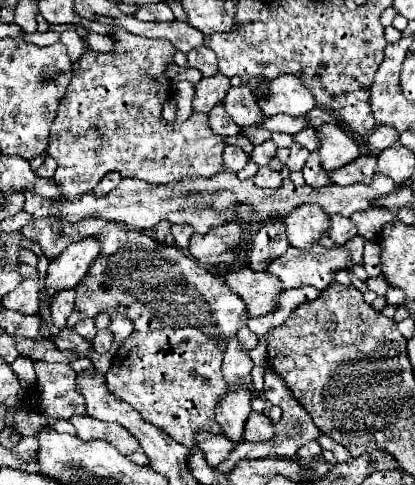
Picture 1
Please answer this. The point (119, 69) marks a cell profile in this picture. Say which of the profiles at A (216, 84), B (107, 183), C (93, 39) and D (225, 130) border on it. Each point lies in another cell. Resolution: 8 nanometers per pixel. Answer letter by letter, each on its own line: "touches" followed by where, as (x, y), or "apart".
A: touches (200, 111)
B: touches (107, 174)
C: touches (106, 51)
D: touches (211, 129)

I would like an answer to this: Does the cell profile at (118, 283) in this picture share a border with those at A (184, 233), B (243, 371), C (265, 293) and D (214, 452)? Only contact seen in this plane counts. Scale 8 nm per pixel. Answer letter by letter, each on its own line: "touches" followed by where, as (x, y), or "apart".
A: touches (180, 248)
B: touches (222, 359)
C: touches (236, 294)
D: touches (205, 431)

